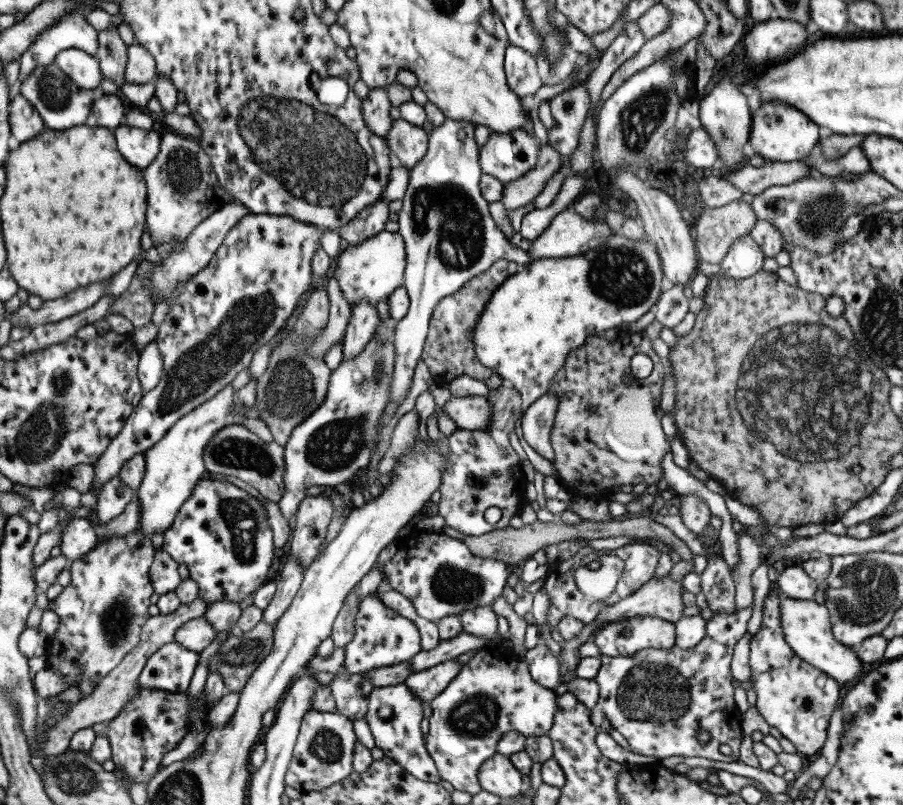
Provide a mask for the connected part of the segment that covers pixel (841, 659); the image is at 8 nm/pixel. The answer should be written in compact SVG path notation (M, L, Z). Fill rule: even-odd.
M783 598L780 602L782 635L786 645L795 653L797 658L827 674L841 686L849 684L851 680L855 680L861 674L863 663L857 659L854 647L843 646L833 638L828 610L825 606L815 603L813 599L801 601Z

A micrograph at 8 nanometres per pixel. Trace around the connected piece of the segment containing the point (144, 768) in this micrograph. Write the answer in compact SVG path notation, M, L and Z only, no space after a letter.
M137 689L132 693L130 699L125 701L120 713L106 722L106 737L110 744L110 759L113 761L115 771L126 784L131 781L147 784L158 770L158 764L163 754L173 750L187 734L187 717L185 717L187 699L186 692L170 693L161 689Z

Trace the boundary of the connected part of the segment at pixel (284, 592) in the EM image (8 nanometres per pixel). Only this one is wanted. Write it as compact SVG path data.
M289 555L287 562L283 564L281 572L279 572L279 580L277 580L275 594L262 610L261 621L265 621L273 628L275 621L285 612L285 609L291 604L297 590L300 588L302 578L302 570L297 566L297 560Z

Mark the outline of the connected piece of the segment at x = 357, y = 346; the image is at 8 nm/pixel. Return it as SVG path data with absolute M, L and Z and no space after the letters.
M360 300L350 307L349 321L345 327L345 332L342 338L342 360L346 358L355 358L365 345L374 336L374 330L377 325L381 324L379 317L377 317L377 310L374 307L373 302L366 302L366 300Z

